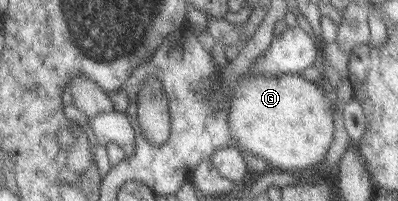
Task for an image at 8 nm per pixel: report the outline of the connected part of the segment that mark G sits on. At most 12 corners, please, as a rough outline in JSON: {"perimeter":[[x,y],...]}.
{"perimeter":[[301,74],[245,77],[228,98],[240,153],[271,170],[323,160],[328,88]]}

